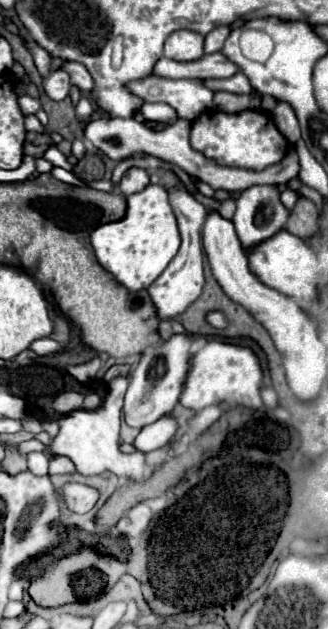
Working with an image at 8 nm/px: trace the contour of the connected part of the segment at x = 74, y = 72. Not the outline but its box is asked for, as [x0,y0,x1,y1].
[51,58,93,92]

